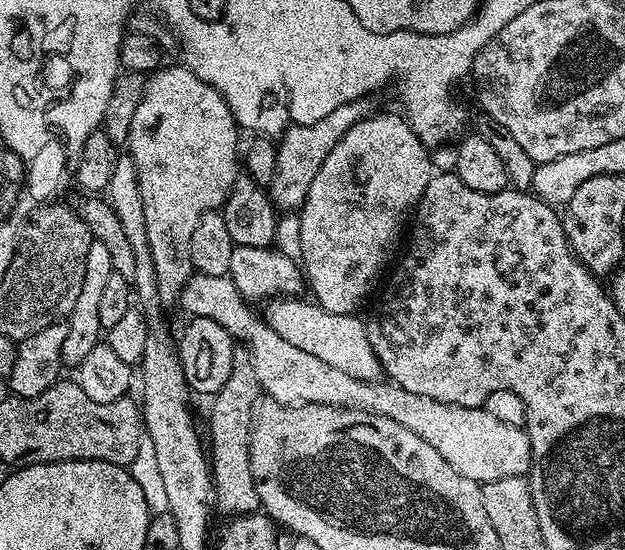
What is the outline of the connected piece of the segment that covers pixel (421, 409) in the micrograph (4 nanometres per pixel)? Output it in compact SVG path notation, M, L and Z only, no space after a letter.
M198 272L192 273L191 278L183 285L183 292L179 296L178 305L183 306L187 316L191 318L204 318L213 320L229 332L229 336L236 343L248 347L251 351L253 368L257 372L257 380L262 393L270 401L281 402L284 406L342 406L344 408L354 408L363 410L366 414L380 414L389 420L397 420L409 432L417 432L425 444L433 444L461 476L469 476L469 480L480 484L492 482L493 480L505 480L505 476L524 477L531 469L531 441L527 435L526 429L522 426L505 424L502 420L496 420L489 416L489 412L477 406L447 406L444 402L429 400L429 396L417 396L413 392L405 392L400 386L378 382L362 382L356 378L345 376L345 372L337 372L325 360L317 360L317 356L309 356L301 348L293 348L262 317L254 314L252 303L237 292L237 288L232 284L230 277L209 276Z

